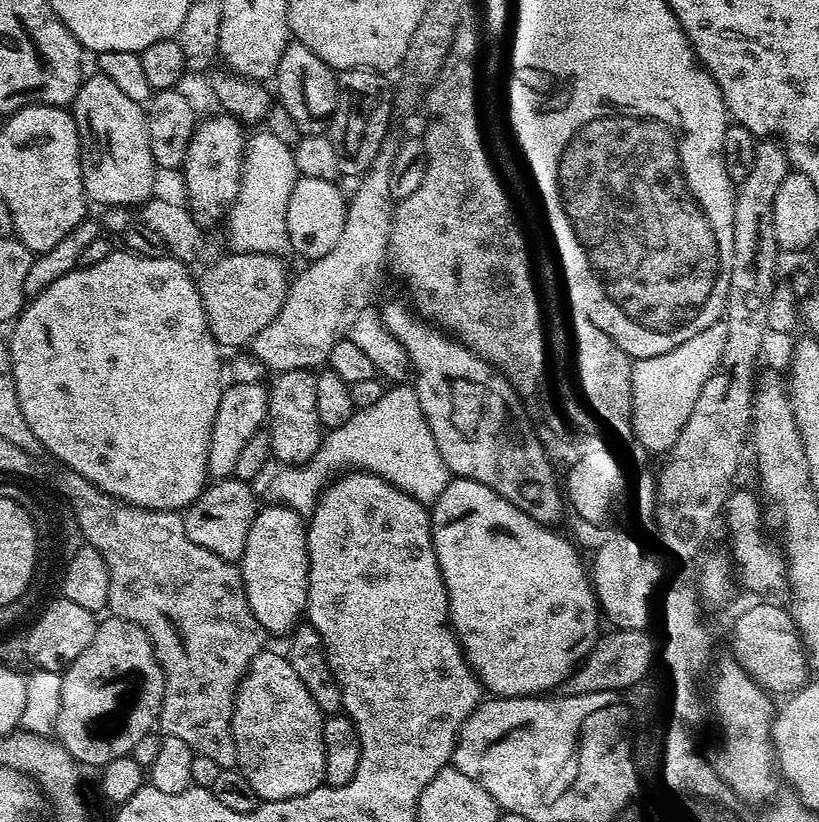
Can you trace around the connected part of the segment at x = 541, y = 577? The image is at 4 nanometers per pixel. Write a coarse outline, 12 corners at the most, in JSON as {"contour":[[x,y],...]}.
{"contour":[[484,484],[430,506],[450,627],[493,697],[598,639],[576,548]]}

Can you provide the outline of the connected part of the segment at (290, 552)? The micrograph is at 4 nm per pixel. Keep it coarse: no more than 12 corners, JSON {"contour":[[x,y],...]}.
{"contour":[[261,507],[238,567],[261,629],[306,612],[305,521]]}

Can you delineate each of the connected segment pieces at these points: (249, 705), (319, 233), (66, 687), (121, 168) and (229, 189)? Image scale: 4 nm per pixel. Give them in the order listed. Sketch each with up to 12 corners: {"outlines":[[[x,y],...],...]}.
{"outlines":[[[262,650],[232,701],[235,767],[261,801],[324,784],[323,712]],[[300,176],[286,202],[289,249],[330,254],[347,205],[339,183]],[[129,620],[62,673],[58,743],[80,766],[157,727],[164,675]],[[110,78],[70,111],[85,197],[143,206],[158,169],[142,105]],[[201,119],[182,173],[201,226],[236,200],[246,128]]]}

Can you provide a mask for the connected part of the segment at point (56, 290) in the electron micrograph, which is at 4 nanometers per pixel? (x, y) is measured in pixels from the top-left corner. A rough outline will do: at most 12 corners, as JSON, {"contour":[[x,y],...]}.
{"contour":[[112,250],[25,303],[22,414],[104,495],[206,487],[197,281]]}

